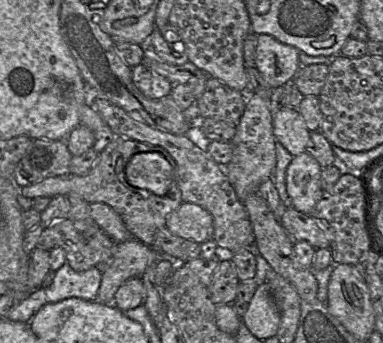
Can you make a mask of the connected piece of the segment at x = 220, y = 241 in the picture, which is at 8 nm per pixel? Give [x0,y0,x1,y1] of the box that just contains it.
[91,97,255,255]

